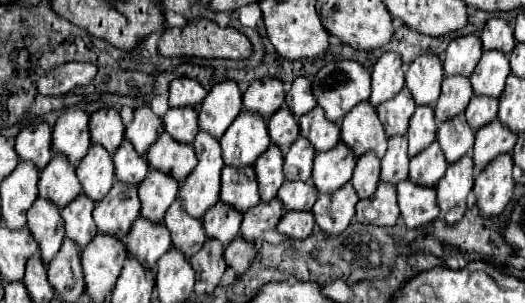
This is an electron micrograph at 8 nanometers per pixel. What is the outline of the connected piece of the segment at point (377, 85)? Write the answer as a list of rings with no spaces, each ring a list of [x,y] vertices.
[[[384,52],[372,70],[370,104],[378,106],[382,100],[394,98],[404,88],[402,58],[398,52]]]

